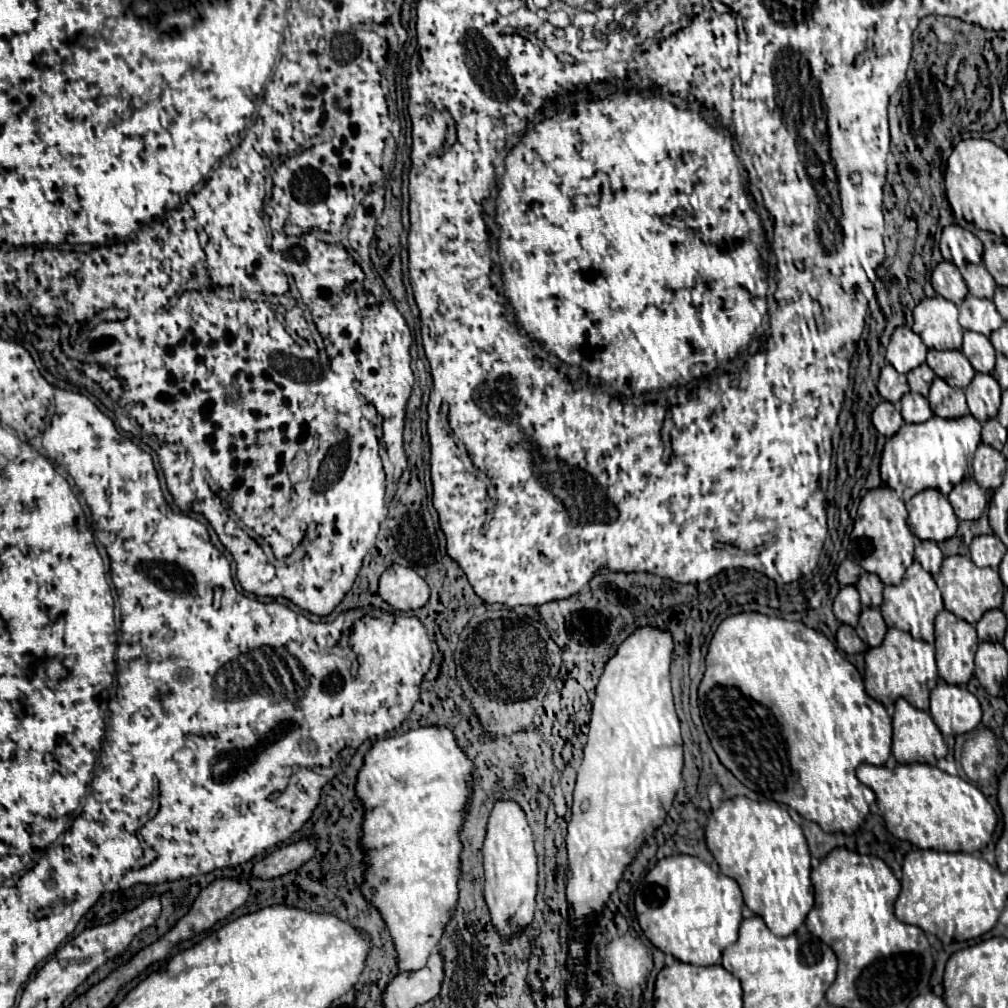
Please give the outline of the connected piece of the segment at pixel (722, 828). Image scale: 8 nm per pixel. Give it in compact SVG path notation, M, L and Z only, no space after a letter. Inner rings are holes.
M735 796L711 812L705 826L705 842L719 864L721 874L737 880L743 888L745 906L761 916L767 928L777 936L793 934L813 906L809 848L799 824L795 824L785 808L767 802Z

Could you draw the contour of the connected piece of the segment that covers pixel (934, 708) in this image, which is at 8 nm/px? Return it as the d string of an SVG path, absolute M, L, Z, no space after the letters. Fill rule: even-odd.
M939 682L931 690L931 716L942 734L965 734L981 722L981 706L965 686Z

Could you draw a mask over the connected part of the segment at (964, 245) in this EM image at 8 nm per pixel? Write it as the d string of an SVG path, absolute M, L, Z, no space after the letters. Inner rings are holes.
M949 226L947 234L951 236L949 248L953 254L953 262L959 268L963 268L967 262L975 262L975 264L981 262L983 244L975 234L971 234L969 230L961 230L959 226Z

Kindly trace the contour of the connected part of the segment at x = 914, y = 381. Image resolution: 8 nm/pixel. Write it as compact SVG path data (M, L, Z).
M921 364L921 366L917 366L915 370L911 370L911 372L907 374L911 392L919 392L919 394L923 394L923 396L929 394L929 386L931 386L933 378L935 378L935 374L933 374L933 370L931 370L927 364Z

